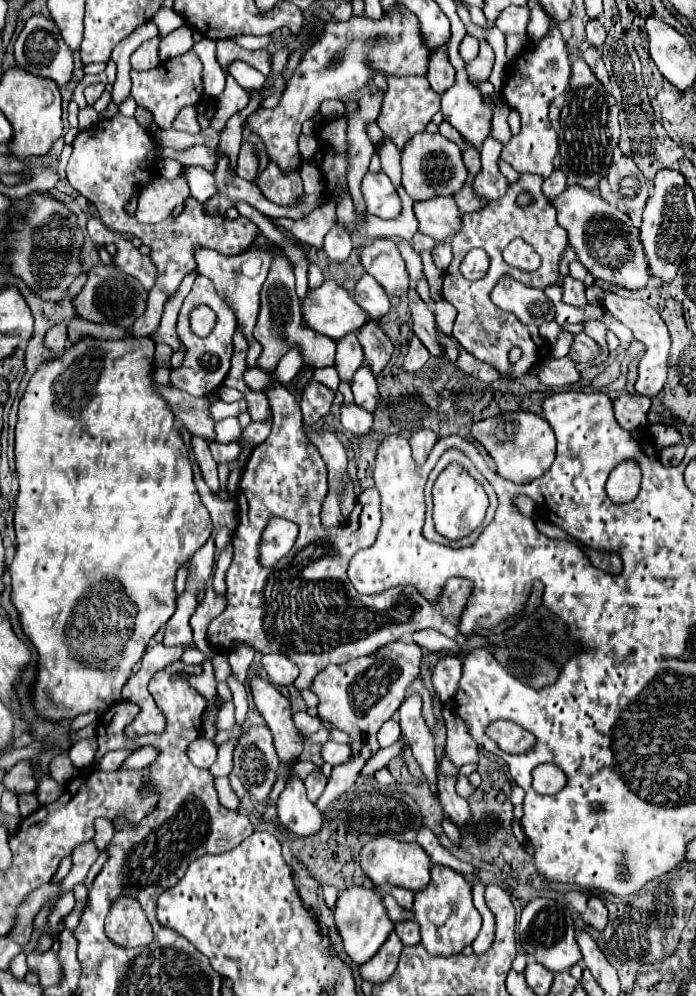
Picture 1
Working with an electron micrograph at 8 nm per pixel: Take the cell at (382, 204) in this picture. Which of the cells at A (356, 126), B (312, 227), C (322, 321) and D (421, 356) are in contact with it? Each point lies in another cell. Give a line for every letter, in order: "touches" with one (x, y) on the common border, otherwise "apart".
A: touches (362, 193)
B: apart
C: apart
D: apart

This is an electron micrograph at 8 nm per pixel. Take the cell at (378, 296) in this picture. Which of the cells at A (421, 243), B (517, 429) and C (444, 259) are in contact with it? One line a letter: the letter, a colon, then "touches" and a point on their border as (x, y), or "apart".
A: apart
B: apart
C: apart

